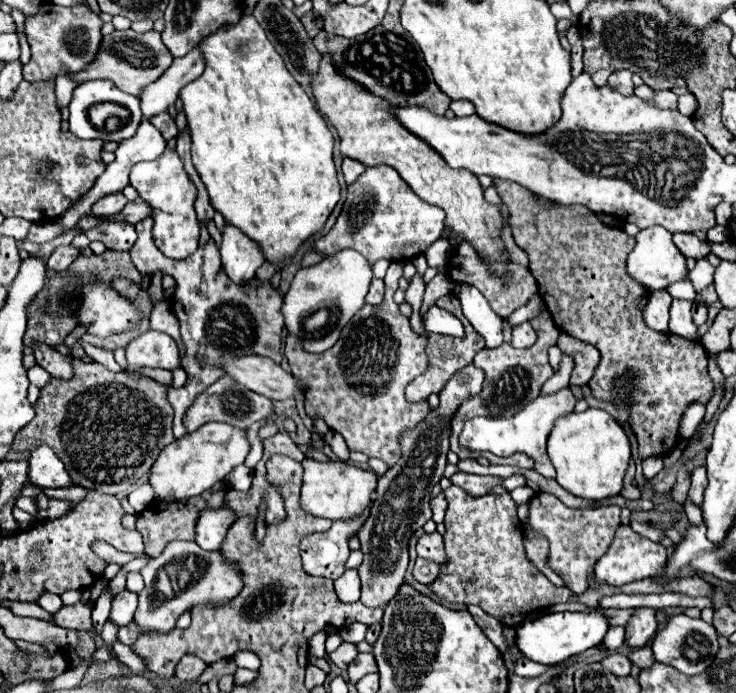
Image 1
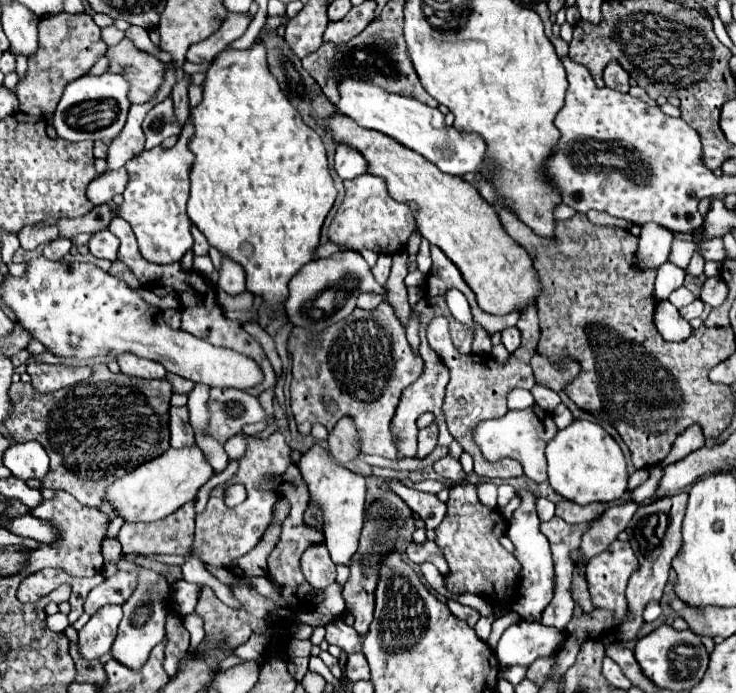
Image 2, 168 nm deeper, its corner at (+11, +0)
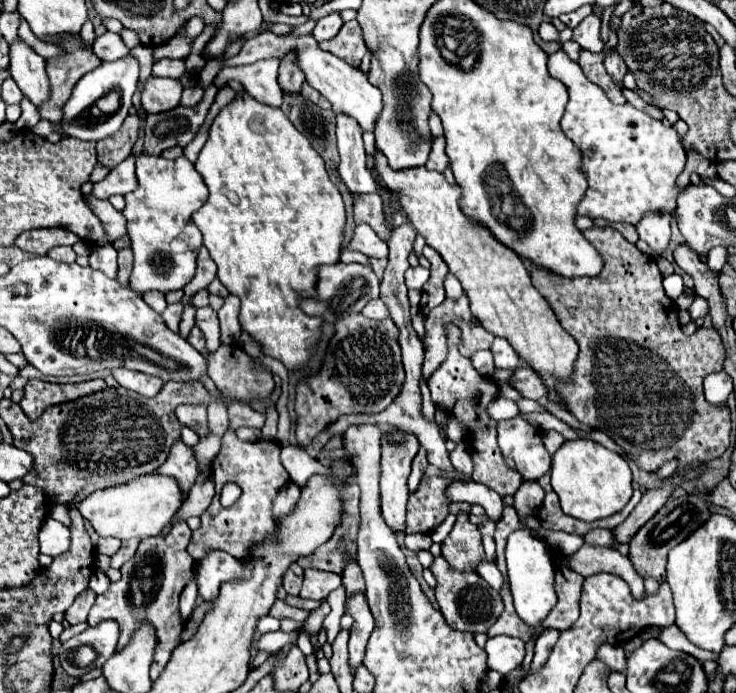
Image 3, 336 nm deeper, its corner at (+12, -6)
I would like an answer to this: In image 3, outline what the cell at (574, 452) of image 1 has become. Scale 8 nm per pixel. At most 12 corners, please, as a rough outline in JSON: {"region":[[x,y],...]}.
{"region":[[592,439],[552,455],[562,511],[594,521],[632,497],[624,457]]}

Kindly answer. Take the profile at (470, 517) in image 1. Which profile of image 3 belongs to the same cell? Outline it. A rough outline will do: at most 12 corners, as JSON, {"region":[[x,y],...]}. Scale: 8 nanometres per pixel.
{"region":[[458,513],[442,555],[454,571],[472,573],[486,559],[482,535]]}

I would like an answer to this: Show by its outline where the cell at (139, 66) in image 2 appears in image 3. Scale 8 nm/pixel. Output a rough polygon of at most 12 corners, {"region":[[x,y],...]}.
{"region":[[150,75],[142,85],[142,109],[160,113],[180,103],[178,79]]}

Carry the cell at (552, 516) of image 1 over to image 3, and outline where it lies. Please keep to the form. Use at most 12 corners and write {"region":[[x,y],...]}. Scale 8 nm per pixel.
{"region":[[544,629],[536,639],[530,671],[548,659],[560,637],[558,629]]}

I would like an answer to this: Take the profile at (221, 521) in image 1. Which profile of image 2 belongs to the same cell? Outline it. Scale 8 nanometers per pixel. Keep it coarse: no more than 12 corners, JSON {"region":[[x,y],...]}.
{"region":[[189,557],[181,569],[187,583],[215,589],[217,579],[197,557]]}

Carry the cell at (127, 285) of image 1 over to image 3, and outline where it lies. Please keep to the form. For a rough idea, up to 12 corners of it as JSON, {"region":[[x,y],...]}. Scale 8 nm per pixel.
{"region":[[118,251],[120,285],[128,287],[132,273],[132,251]]}

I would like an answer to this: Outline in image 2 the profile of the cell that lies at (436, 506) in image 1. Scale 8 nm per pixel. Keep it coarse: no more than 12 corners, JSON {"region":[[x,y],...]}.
{"region":[[388,478],[388,485],[427,529],[437,529],[447,505],[433,493],[405,487]]}

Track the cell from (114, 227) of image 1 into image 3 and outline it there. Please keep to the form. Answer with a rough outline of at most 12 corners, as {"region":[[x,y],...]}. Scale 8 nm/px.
{"region":[[92,247],[90,267],[116,277],[116,249]]}

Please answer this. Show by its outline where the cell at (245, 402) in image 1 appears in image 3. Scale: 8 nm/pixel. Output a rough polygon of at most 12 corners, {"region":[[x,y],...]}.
{"region":[[232,401],[228,405],[228,429],[262,427],[264,415],[248,403]]}

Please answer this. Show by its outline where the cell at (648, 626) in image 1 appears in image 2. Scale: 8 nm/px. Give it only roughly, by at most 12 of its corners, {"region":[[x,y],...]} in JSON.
{"region":[[685,491],[637,509],[625,529],[639,567],[627,585],[621,641],[661,601],[681,547]]}

